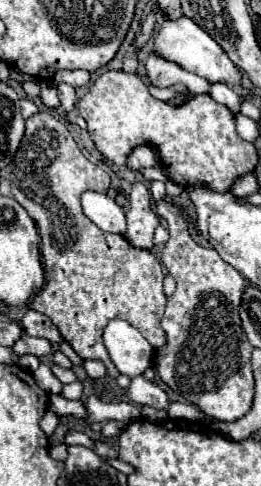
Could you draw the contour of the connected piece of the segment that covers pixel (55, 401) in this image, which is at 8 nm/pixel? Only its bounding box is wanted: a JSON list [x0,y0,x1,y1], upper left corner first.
[48,395,87,418]

